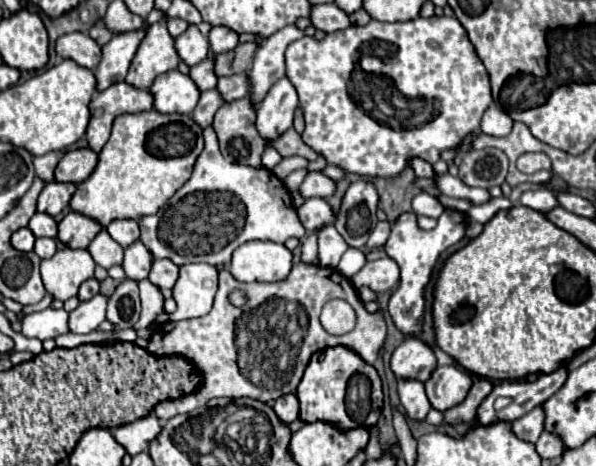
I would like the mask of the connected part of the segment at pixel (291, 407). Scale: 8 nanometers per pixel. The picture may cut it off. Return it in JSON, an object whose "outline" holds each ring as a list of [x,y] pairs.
{"outline":[[[295,394],[281,396],[281,398],[275,402],[273,410],[277,412],[277,416],[279,416],[283,422],[291,424],[293,420],[297,420],[297,418],[299,418],[299,400],[297,400],[297,396],[295,396]]]}

